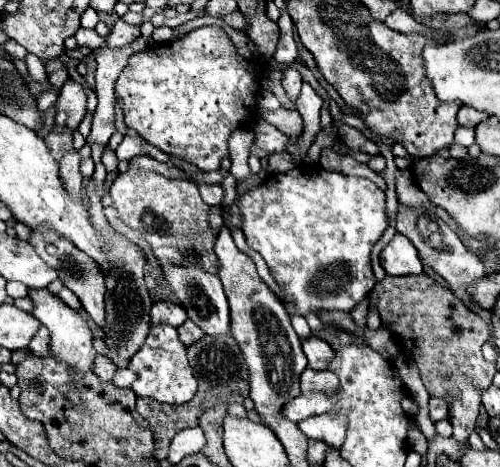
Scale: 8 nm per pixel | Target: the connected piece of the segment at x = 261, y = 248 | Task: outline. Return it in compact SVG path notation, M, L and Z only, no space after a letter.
M297 164L291 172L273 174L267 182L245 192L239 202L243 218L243 234L257 254L263 256L265 264L277 286L283 292L283 302L289 314L307 316L321 310L351 312L375 286L375 274L371 270L371 248L383 236L387 228L385 214L385 192L367 178L345 176L329 172L317 164Z

